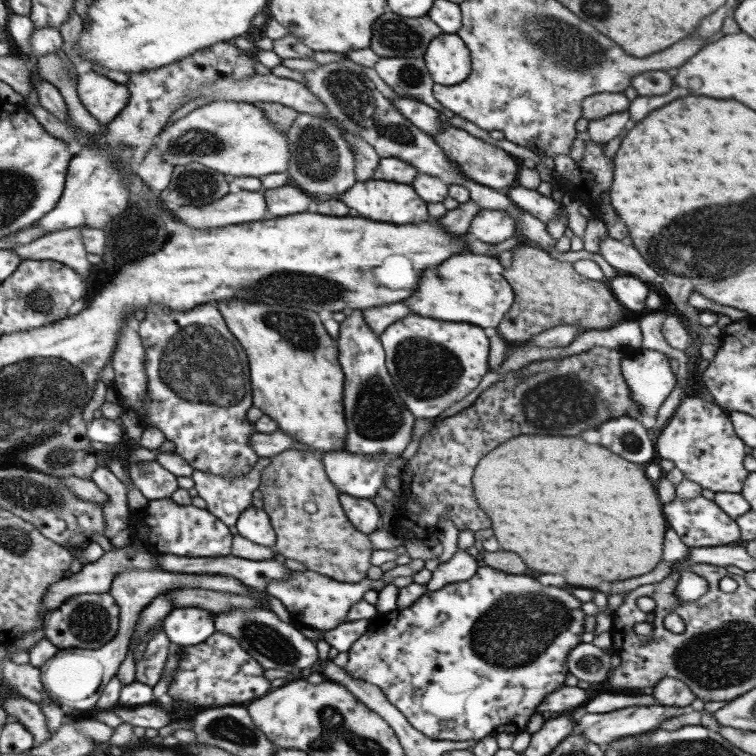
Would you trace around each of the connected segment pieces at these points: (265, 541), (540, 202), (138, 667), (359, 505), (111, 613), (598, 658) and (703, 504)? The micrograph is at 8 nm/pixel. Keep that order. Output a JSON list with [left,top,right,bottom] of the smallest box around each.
[[235,507,276,548],[503,185,562,222],[134,631,169,687],[338,495,380,535],[42,593,118,649],[566,643,613,683],[663,496,740,547]]

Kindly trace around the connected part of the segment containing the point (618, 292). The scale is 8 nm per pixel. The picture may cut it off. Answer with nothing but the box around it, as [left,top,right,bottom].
[609,275,651,313]

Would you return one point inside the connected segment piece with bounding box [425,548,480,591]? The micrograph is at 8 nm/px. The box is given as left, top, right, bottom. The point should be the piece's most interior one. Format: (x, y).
(460, 567)

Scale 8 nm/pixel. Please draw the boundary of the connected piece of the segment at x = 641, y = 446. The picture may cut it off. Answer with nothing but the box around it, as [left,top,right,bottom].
[595,416,654,464]

